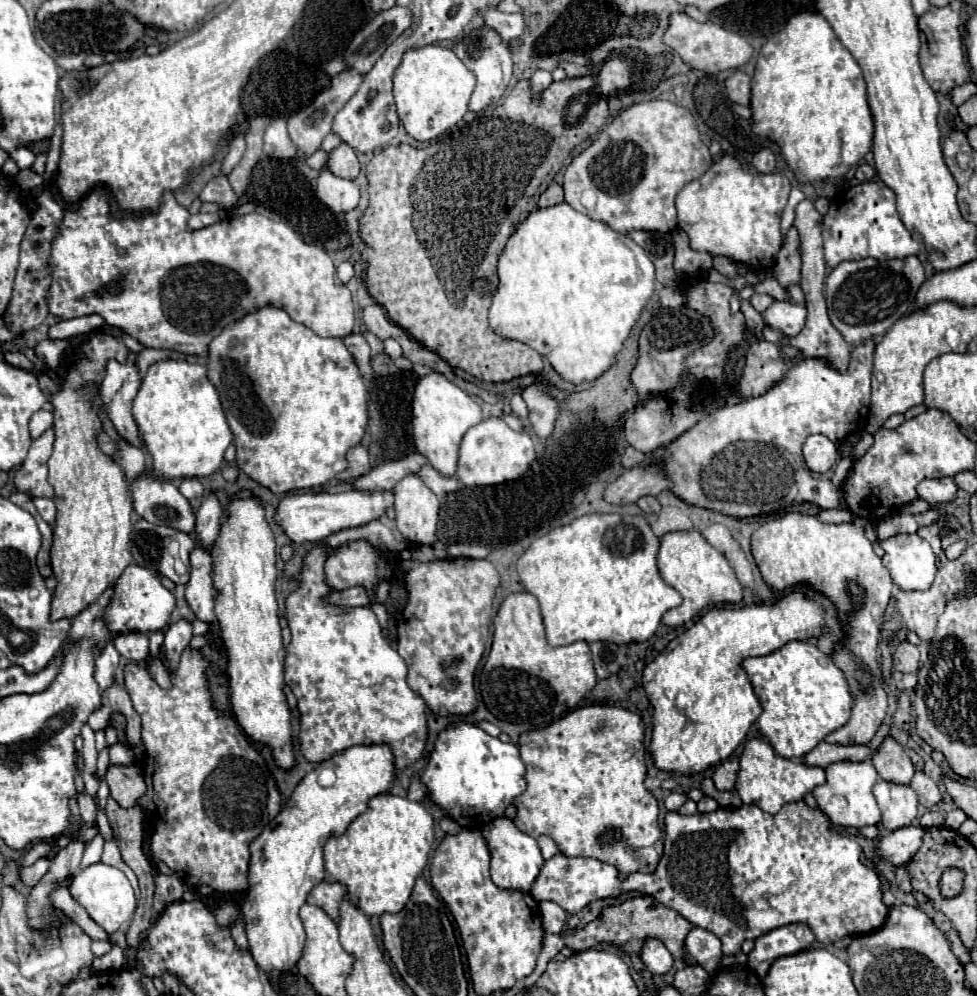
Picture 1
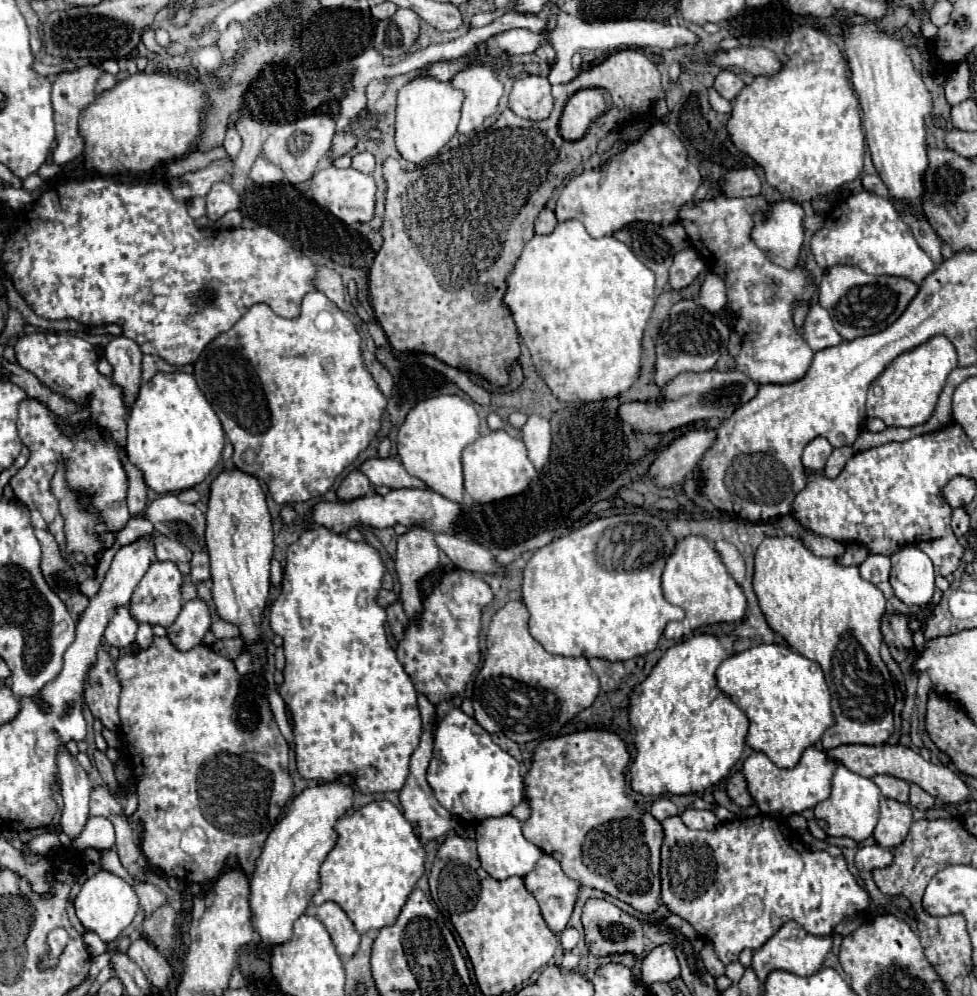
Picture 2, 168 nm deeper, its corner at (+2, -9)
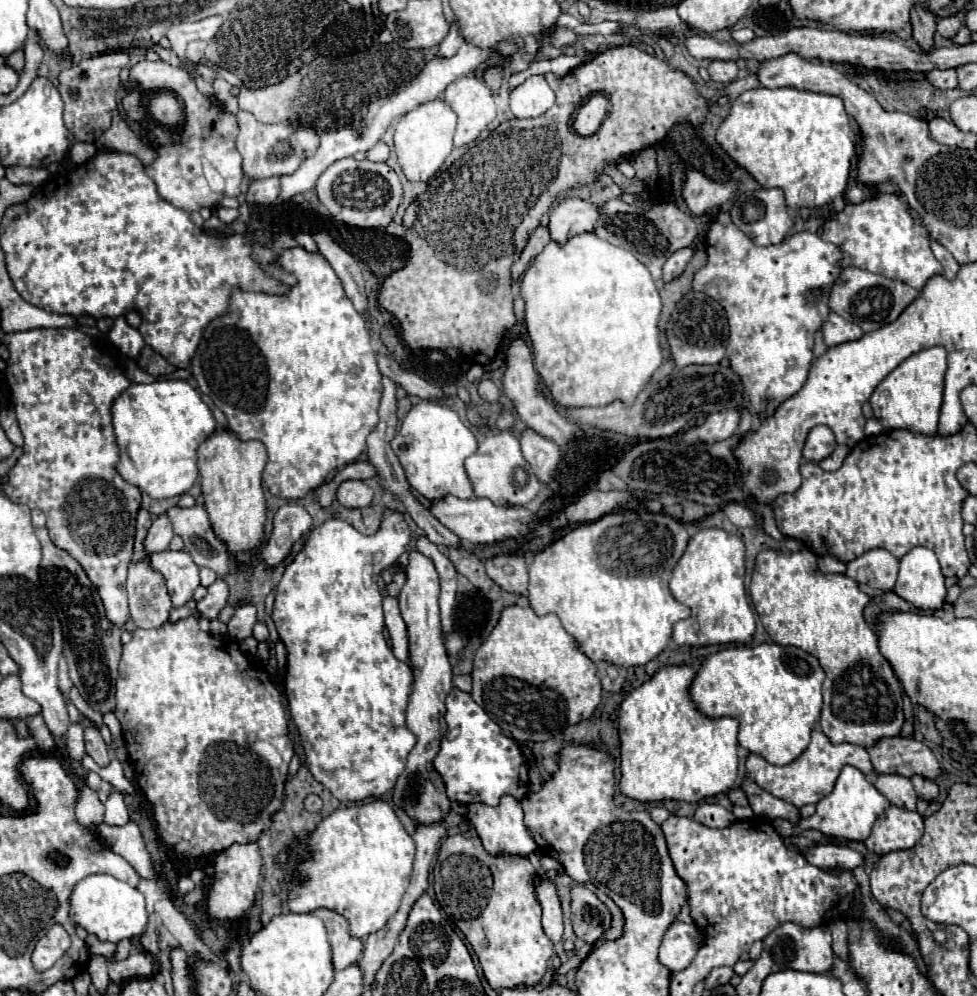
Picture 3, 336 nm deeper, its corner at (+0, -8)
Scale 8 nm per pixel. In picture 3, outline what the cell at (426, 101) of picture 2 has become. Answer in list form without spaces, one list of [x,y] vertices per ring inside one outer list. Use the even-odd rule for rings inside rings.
[[[443,99],[425,103],[399,119],[395,127],[395,153],[409,181],[429,181],[443,167],[453,149],[455,123],[457,115],[451,111],[451,107],[447,107]]]

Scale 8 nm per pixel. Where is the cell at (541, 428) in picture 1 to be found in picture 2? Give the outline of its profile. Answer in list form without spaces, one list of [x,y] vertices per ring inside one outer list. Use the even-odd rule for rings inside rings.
[[[529,416],[527,424],[523,426],[523,442],[529,452],[529,460],[537,470],[545,466],[551,452],[551,424],[547,418]]]

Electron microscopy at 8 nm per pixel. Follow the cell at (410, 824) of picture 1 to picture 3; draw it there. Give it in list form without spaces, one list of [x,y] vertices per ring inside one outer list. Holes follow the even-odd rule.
[[[371,801],[333,811],[307,837],[307,849],[295,865],[287,889],[287,907],[293,913],[311,913],[315,909],[333,909],[349,921],[349,935],[363,939],[381,929],[399,909],[401,897],[409,885],[413,869],[415,843],[403,829],[401,821],[385,801]]]

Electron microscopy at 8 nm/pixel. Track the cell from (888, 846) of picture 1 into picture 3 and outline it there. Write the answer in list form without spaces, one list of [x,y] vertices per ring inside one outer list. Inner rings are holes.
[[[833,843],[811,845],[807,851],[803,851],[803,857],[811,865],[817,865],[827,871],[851,871],[863,863],[863,857],[857,851]]]

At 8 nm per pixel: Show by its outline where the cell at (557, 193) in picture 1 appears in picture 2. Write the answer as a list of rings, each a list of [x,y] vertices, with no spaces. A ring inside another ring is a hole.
[[[543,208],[535,220],[535,234],[549,234],[557,224],[555,212],[549,208]]]

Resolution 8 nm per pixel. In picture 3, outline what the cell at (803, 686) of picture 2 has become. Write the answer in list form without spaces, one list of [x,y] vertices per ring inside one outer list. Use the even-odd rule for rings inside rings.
[[[763,643],[757,647],[731,647],[721,649],[713,655],[707,655],[699,665],[695,679],[689,685],[691,701],[697,705],[697,711],[705,717],[733,717],[739,721],[739,745],[749,753],[761,755],[771,765],[787,765],[797,759],[809,745],[809,735],[821,713],[821,685],[825,673],[819,661],[797,649],[783,647],[777,643]]]

